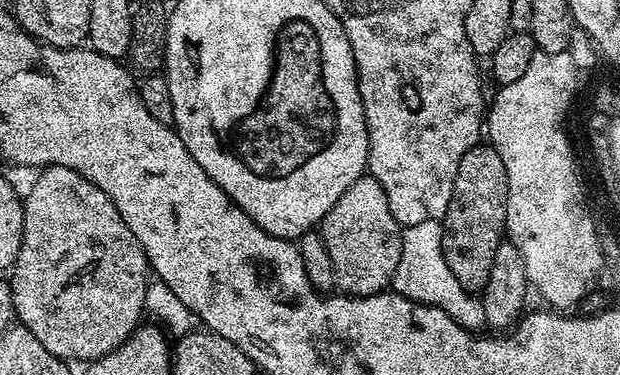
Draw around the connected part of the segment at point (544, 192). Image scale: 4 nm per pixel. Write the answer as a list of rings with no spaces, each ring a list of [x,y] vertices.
[[[538,51],[535,58],[531,58],[531,66],[527,66],[527,71],[517,79],[516,82],[500,85],[496,90],[497,97],[492,97],[491,103],[487,108],[487,140],[488,143],[497,151],[499,158],[503,158],[503,166],[507,166],[507,182],[509,183],[509,197],[505,207],[505,231],[508,239],[517,247],[525,267],[525,279],[528,287],[533,288],[546,300],[548,307],[553,310],[562,310],[566,304],[571,304],[580,296],[581,292],[588,288],[590,281],[593,280],[594,273],[598,268],[598,250],[594,243],[593,228],[590,228],[589,217],[582,209],[581,195],[578,193],[578,181],[574,177],[574,169],[571,167],[569,149],[566,147],[565,137],[561,133],[561,117],[565,112],[565,105],[569,100],[573,84],[579,80],[579,69],[575,66],[572,52],[560,52],[551,54],[550,52]]]

